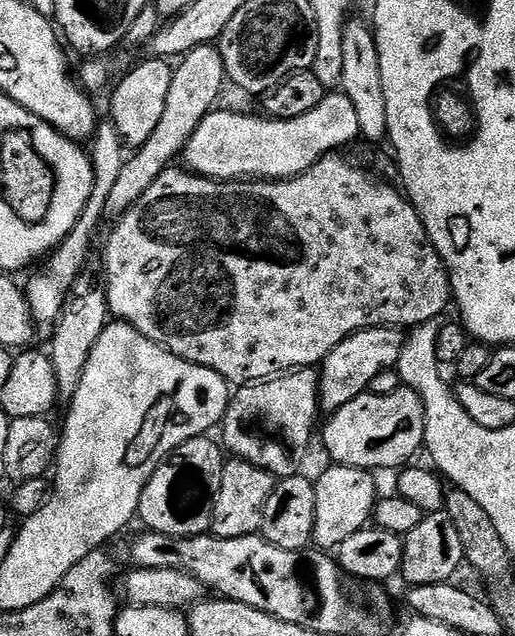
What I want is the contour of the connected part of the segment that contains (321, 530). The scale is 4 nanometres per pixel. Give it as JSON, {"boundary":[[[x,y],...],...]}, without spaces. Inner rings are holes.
{"boundary":[[[338,464],[328,467],[320,478],[314,479],[317,512],[313,524],[313,542],[323,552],[334,551],[342,542],[349,540],[353,532],[364,529],[372,521],[377,501],[376,475],[372,471]]]}

